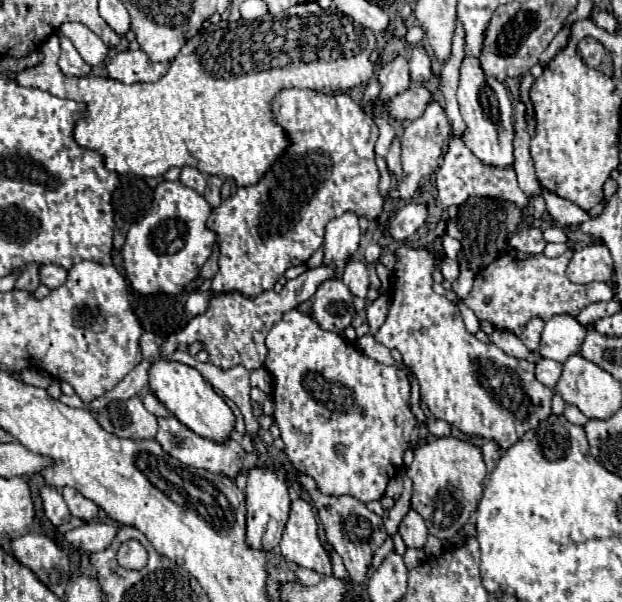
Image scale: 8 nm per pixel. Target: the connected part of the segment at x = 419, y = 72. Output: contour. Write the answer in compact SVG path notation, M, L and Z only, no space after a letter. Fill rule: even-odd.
M414 47L412 57L410 57L410 79L412 79L412 83L416 83L416 85L426 83L430 79L430 75L432 75L430 57L420 47Z

